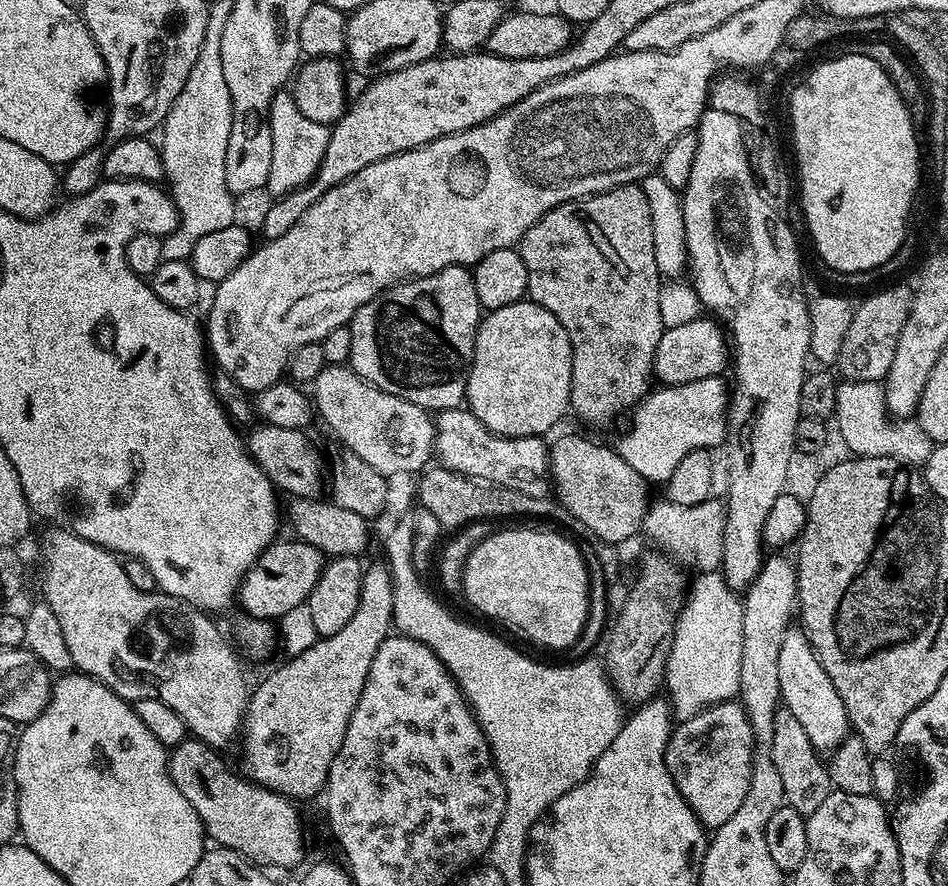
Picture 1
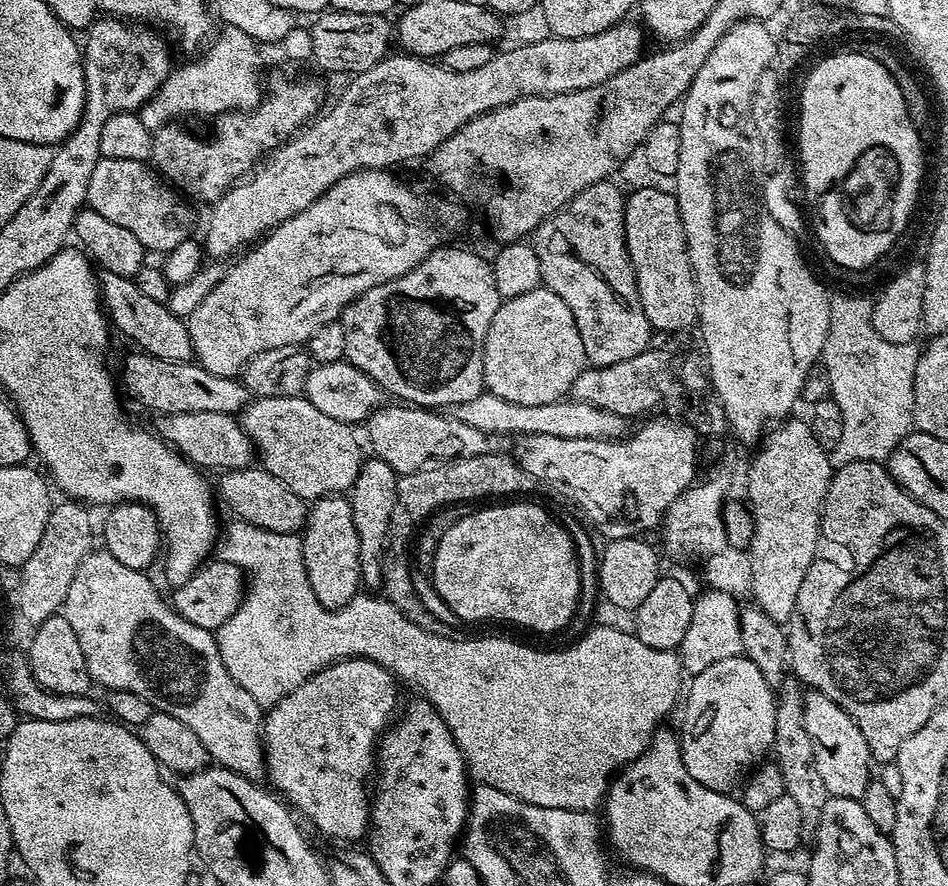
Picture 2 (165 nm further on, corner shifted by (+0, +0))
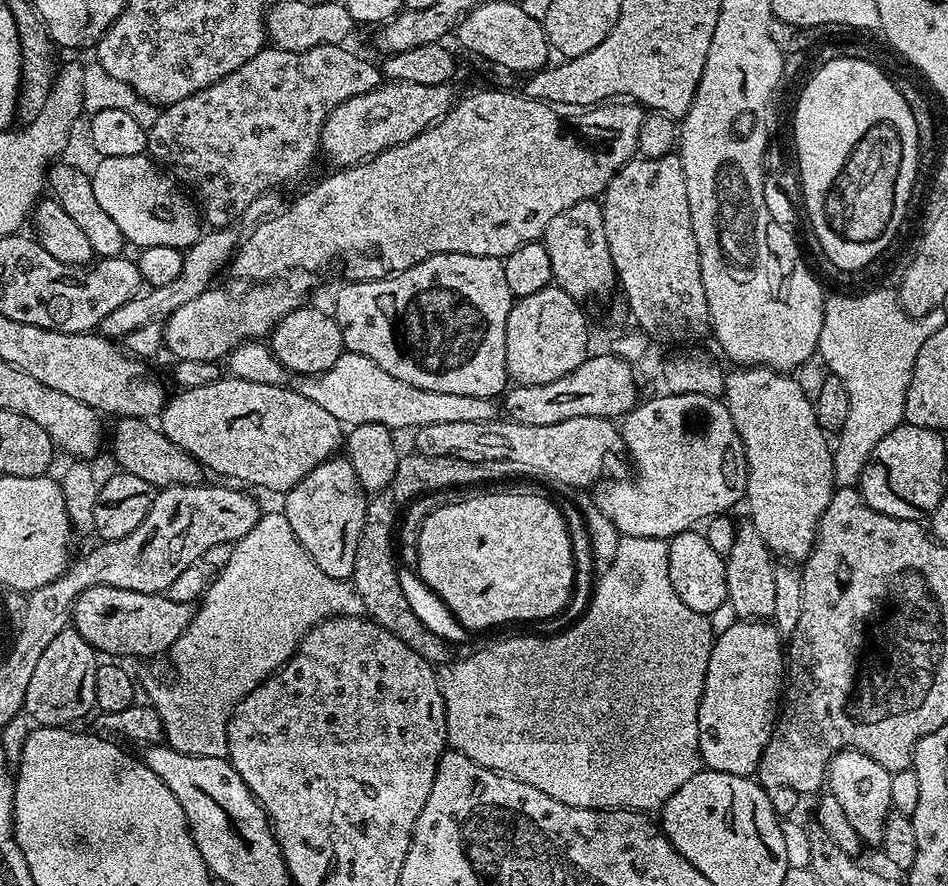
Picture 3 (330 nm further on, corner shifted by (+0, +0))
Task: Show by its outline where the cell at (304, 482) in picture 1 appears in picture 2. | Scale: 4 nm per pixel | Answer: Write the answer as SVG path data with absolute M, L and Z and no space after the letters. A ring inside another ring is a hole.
M169 412L155 417L154 431L160 439L185 456L191 464L201 470L220 468L233 472L247 468L254 460L254 445L245 430L243 423L230 414L213 414L201 412Z

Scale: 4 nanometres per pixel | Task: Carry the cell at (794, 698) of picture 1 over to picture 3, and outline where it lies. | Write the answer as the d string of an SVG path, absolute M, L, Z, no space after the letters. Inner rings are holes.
M844 748L832 757L828 764L827 791L838 798L838 806L846 810L846 819L858 833L861 845L878 846L886 826L886 818L892 807L890 802L890 782L892 773L888 772L874 758L862 754L853 748Z

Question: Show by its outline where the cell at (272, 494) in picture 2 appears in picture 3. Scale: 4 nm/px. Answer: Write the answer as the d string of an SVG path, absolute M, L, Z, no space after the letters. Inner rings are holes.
M133 416L119 417L113 424L116 425L112 428L112 456L120 463L117 465L123 471L134 474L137 478L143 478L157 490L168 488L172 484L201 483L200 463L190 454L174 446L159 427Z

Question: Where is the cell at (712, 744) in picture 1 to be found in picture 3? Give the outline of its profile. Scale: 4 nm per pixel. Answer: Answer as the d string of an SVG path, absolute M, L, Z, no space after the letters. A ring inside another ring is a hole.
M737 619L730 630L713 639L710 662L706 666L706 682L698 708L698 746L705 769L713 768L722 774L752 776L759 766L766 744L776 726L778 705L782 700L782 685L786 680L786 648L775 623L762 620Z

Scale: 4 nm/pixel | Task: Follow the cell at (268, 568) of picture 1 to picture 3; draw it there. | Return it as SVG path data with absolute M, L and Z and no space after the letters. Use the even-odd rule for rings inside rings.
M90 586L78 598L78 602L72 608L71 627L75 628L82 638L91 648L95 648L97 653L106 655L108 658L124 658L120 656L156 656L167 653L178 638L190 626L193 605L188 605L184 600L171 600L171 595L151 592L142 594L138 590L118 590L118 586Z

